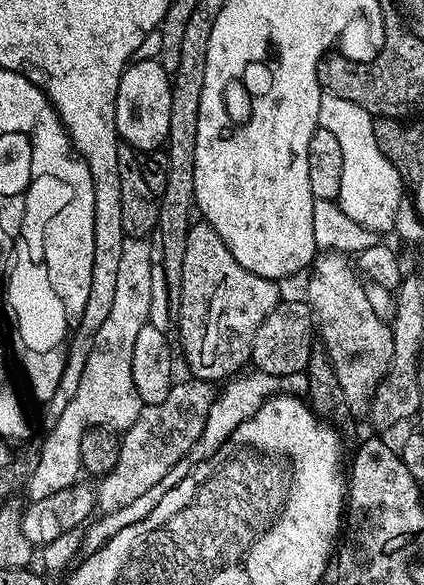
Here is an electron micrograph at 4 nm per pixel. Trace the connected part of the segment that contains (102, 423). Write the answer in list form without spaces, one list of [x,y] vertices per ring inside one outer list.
[[[126,237],[122,242],[116,296],[112,298],[108,319],[104,319],[104,323],[100,323],[100,331],[96,331],[92,351],[88,351],[88,363],[84,363],[80,387],[76,387],[72,403],[68,403],[64,415],[60,415],[56,427],[45,434],[40,463],[24,488],[26,493],[30,492],[30,501],[56,495],[56,491],[64,491],[79,480],[78,473],[82,469],[80,439],[86,429],[101,427],[125,431],[140,415],[143,404],[136,391],[136,383],[132,383],[132,347],[136,347],[140,327],[149,322],[151,274],[156,262],[153,256],[150,257],[150,249],[152,253],[151,242],[141,237]]]

